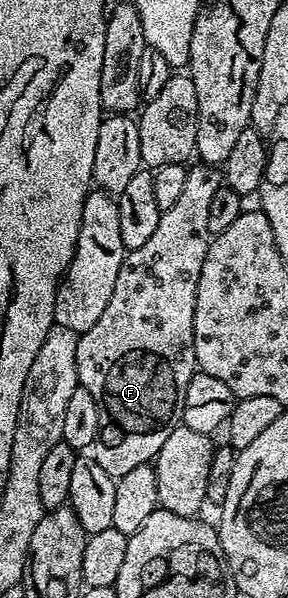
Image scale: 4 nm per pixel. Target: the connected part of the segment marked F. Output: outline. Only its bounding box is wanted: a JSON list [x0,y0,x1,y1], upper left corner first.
[76,163,224,479]

